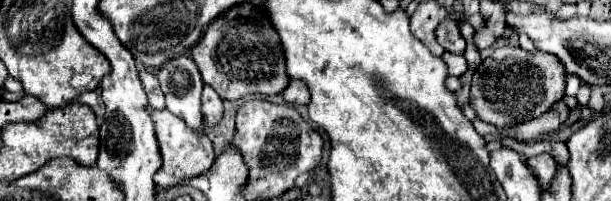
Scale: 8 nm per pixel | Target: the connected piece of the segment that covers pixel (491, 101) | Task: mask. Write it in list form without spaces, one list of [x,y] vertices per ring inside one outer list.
[[[519,46],[495,48],[473,72],[471,106],[487,124],[497,128],[513,128],[547,112],[565,96],[565,66],[553,54],[541,50],[527,52]]]

